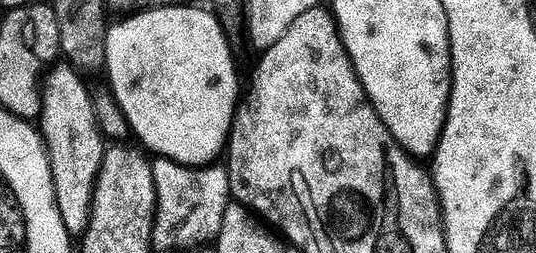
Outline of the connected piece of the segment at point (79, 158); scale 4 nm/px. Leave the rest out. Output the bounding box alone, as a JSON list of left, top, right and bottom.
[40,61,107,237]

